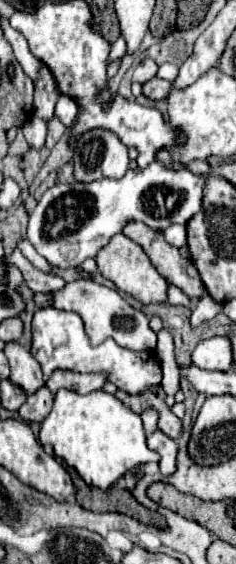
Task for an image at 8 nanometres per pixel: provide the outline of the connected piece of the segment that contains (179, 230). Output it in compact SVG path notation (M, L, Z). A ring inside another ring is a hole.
M170 225L168 229L162 231L164 239L174 245L174 247L182 247L186 245L186 227L184 225Z

